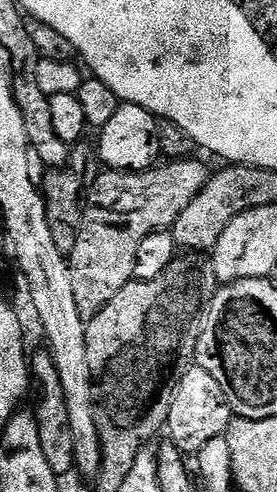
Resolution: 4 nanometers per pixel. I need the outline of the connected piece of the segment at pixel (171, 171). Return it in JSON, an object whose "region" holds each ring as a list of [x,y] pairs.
{"region":[[[197,157],[169,161],[162,165],[154,166],[148,171],[111,171],[102,170],[97,184],[88,188],[83,199],[83,214],[79,237],[75,241],[75,249],[68,255],[69,268],[71,269],[71,285],[75,289],[75,305],[79,305],[79,313],[86,321],[98,315],[123,289],[125,283],[134,280],[135,253],[139,253],[139,241],[156,231],[172,228],[173,222],[187,209],[187,205],[207,185],[211,171],[197,160]]]}

